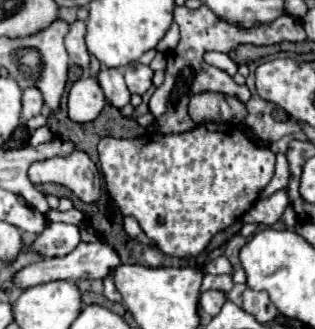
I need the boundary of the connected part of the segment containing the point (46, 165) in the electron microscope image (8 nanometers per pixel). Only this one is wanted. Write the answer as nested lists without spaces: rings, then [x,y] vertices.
[[[74,150],[68,156],[54,156],[34,162],[28,168],[28,178],[34,184],[62,184],[82,202],[96,202],[100,198],[100,174],[86,152]]]

